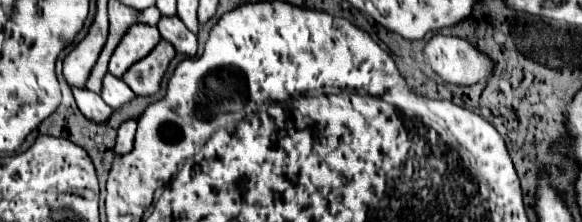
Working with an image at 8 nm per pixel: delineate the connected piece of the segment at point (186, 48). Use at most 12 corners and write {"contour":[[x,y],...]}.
{"contour":[[163,16],[157,24],[161,36],[177,52],[195,56],[197,36],[181,18]]}

